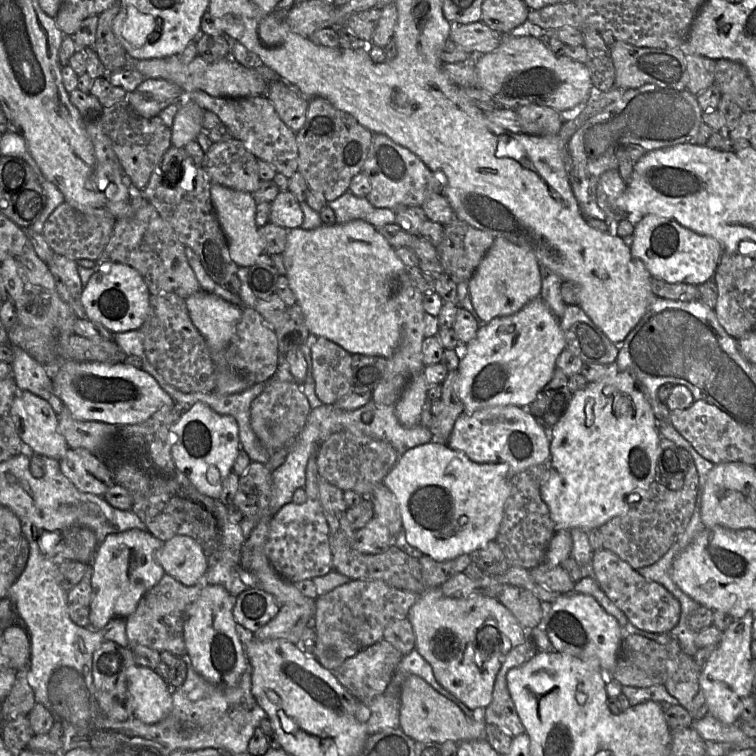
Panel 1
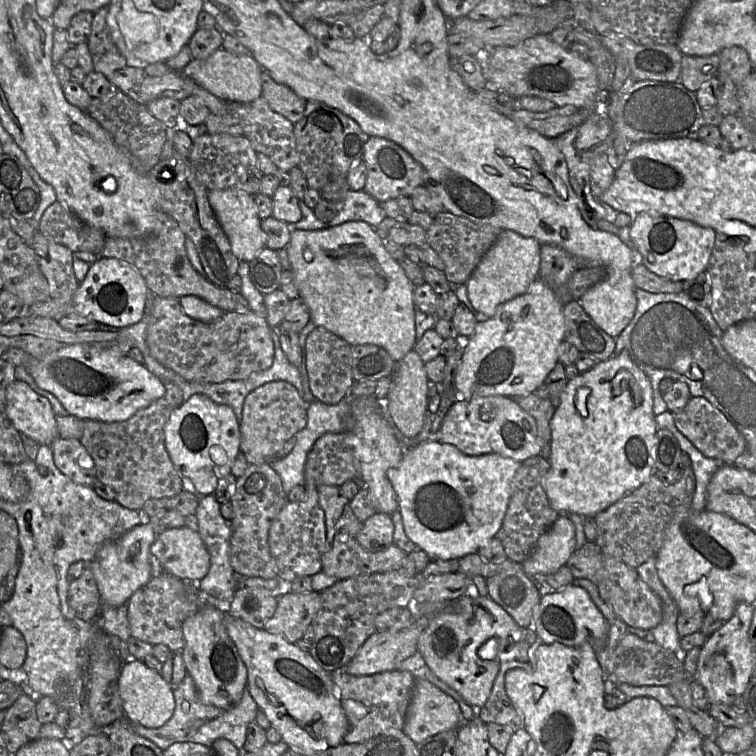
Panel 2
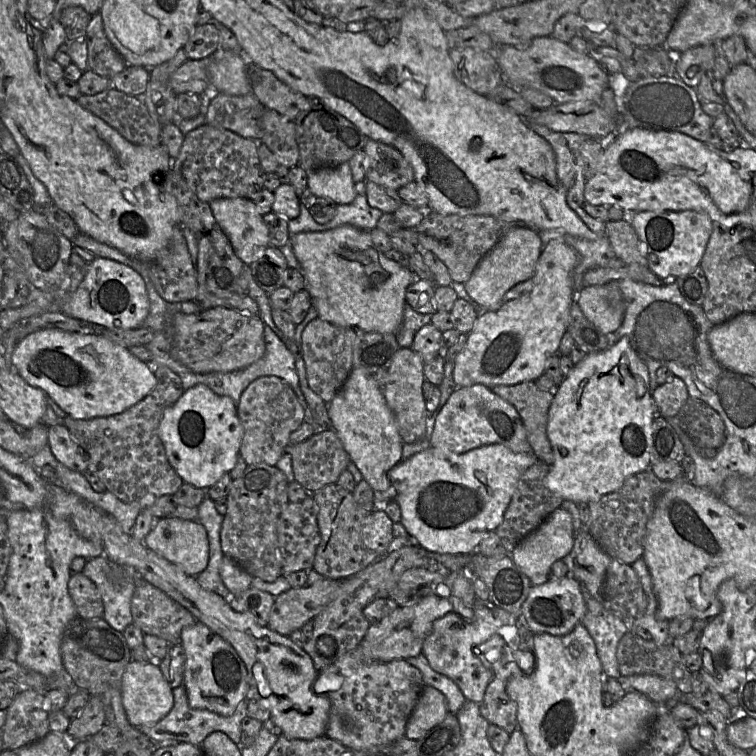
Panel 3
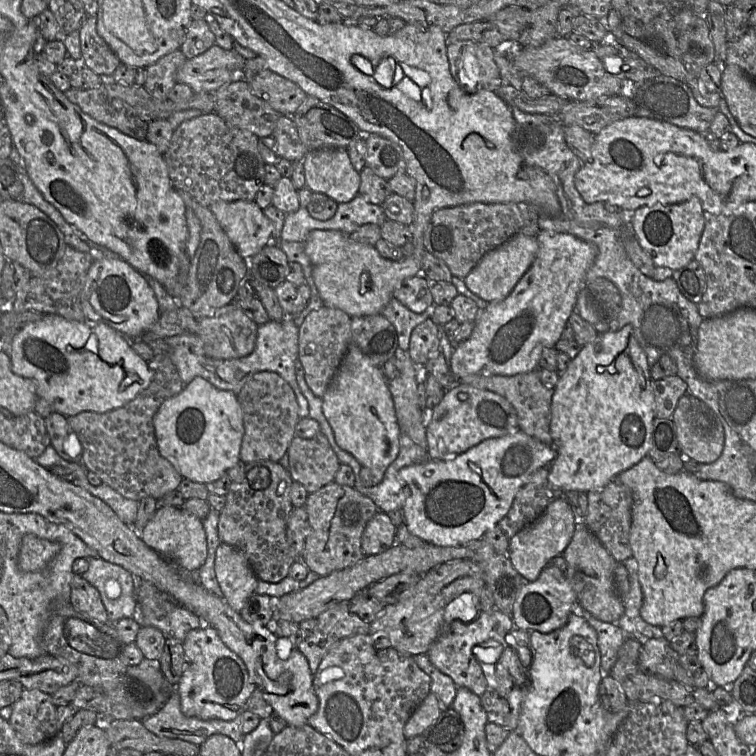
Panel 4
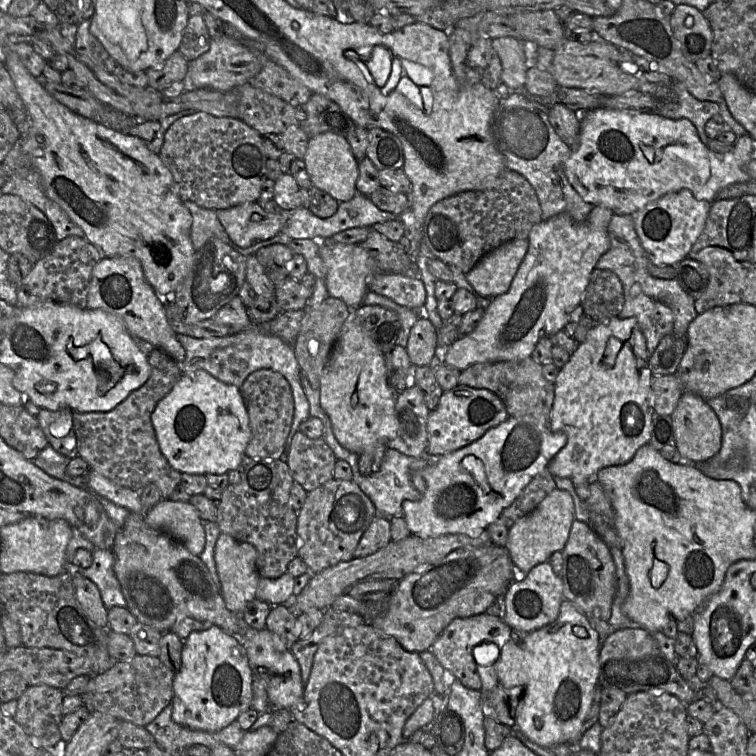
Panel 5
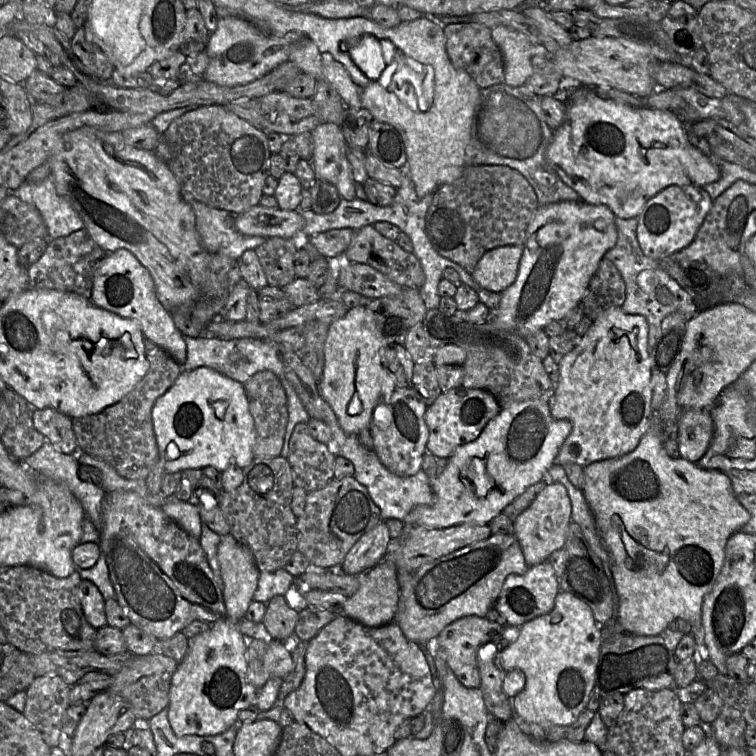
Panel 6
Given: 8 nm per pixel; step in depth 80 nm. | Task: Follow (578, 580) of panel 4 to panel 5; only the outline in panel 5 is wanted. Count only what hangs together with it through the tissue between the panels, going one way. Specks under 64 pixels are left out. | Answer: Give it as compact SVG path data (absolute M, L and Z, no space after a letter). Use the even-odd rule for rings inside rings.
M574 520L561 552L564 598L576 605L588 618L609 621L616 592L616 568L609 547L588 524Z

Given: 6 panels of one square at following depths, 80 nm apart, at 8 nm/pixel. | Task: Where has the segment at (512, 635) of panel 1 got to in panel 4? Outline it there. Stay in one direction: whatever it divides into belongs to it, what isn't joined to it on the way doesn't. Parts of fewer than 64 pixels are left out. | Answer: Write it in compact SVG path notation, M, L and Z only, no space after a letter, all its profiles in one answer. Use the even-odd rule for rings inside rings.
M500 610L494 612L481 611L478 617L469 622L464 623L460 620L454 620L447 624L439 637L430 646L426 653L430 662L442 673L448 675L458 687L468 688L478 696L482 696L486 691L486 679L483 672L483 664L488 665L490 659L486 663L483 662L481 655L476 656L473 648L490 640L496 640L503 647L511 644L511 639L517 640L515 636L511 636L510 632L517 630L511 615Z

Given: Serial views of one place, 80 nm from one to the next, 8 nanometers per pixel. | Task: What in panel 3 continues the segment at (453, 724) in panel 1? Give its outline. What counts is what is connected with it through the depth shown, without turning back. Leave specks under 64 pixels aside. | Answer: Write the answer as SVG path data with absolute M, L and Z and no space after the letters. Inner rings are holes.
M424 686L406 724L405 736L418 741L443 721L448 712L445 696L433 687Z

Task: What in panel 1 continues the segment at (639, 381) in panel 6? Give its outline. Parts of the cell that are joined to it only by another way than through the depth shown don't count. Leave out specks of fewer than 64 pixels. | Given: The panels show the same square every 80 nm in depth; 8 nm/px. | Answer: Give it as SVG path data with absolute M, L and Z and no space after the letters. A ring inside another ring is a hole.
M616 364L607 365L607 375L601 380L588 383L585 389L573 394L569 407L564 416L552 427L552 437L550 444L550 457L548 462L547 476L541 485L541 497L547 504L552 520L555 523L556 531L560 529L571 530L574 527L589 529L599 528L601 525L613 517L625 515L630 506L626 503L638 502L642 494L647 492L651 483L655 481L656 463L658 458L658 445L660 433L657 429L657 419L655 418L651 405L639 388L635 378L628 372L619 371Z

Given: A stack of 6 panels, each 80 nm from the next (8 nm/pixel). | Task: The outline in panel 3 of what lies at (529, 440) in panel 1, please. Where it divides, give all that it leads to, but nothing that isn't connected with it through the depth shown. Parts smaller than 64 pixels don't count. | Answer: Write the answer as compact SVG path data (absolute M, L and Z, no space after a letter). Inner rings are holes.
M482 384L457 388L437 413L429 414L431 447L463 454L485 445L501 444L515 453L532 453L526 429L515 407Z

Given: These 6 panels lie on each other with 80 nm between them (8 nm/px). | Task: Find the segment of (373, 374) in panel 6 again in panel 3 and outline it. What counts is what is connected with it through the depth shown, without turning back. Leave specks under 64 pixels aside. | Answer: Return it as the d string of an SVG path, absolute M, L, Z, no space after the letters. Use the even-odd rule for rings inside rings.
M353 367L341 389L327 403L327 414L330 428L336 432L351 461L373 491L384 492L392 487L388 471L403 460L404 442L383 391L373 375L362 368Z

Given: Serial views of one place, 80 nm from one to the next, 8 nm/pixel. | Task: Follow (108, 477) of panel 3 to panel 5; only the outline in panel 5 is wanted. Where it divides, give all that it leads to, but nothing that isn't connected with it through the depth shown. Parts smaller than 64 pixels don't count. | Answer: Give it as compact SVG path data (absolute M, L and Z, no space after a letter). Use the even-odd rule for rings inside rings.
M154 349L147 357L151 374L146 383L133 391L123 402L109 412L72 412L73 428L78 440L78 456L85 460L92 470L108 478L115 484L137 492L148 484L155 484L162 500L168 499L180 484L181 473L174 470L162 455L151 421L151 415L157 404L165 398L182 376L181 364L177 363L161 349Z

